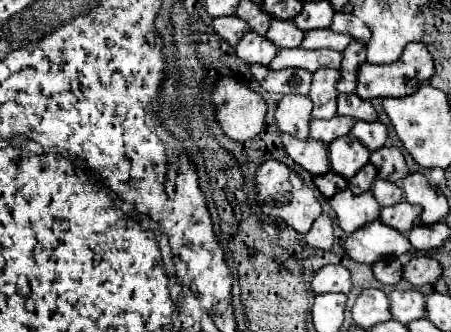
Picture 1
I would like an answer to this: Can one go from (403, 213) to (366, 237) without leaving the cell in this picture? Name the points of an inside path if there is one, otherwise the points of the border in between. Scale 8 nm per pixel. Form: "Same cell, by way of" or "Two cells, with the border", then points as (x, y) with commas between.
Two cells, with the border (379, 219), (381, 222), (383, 222), (383, 224), (391, 226), (391, 228), (395, 228), (395, 230), (402, 232), (404, 235), (408, 235)

